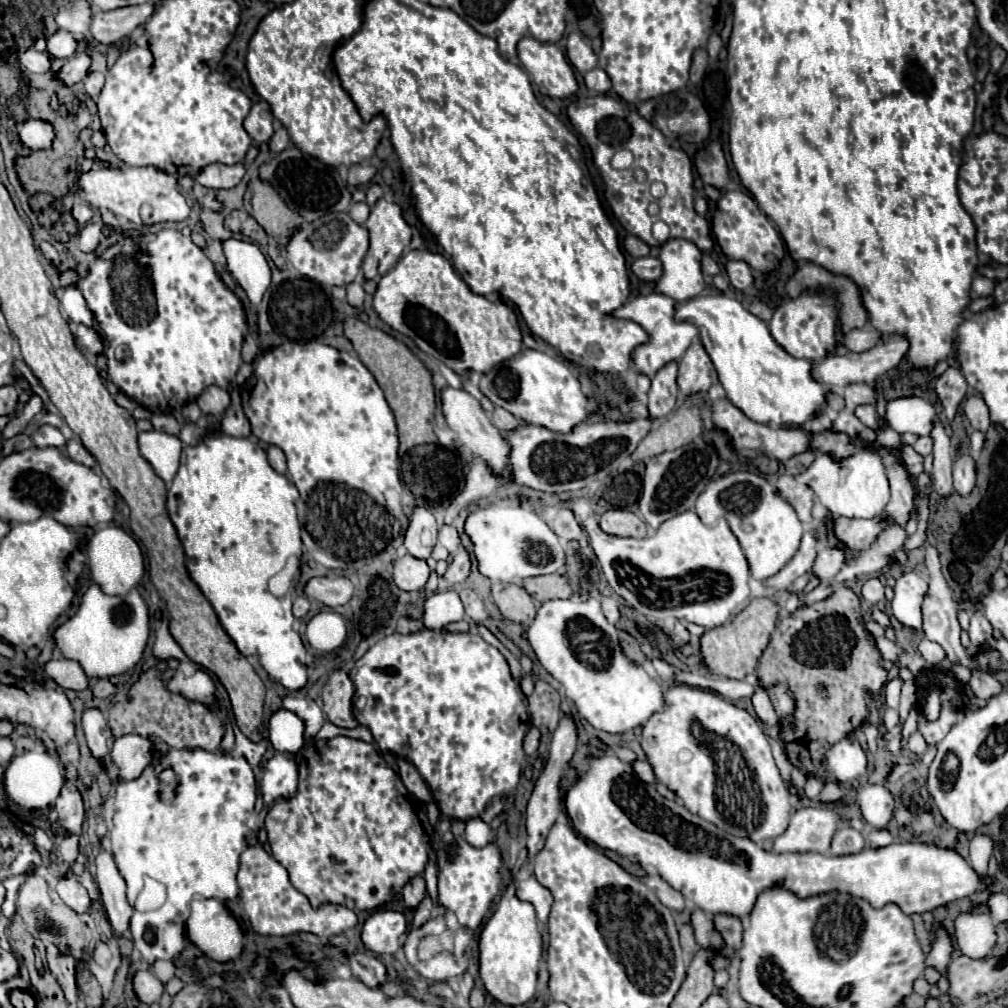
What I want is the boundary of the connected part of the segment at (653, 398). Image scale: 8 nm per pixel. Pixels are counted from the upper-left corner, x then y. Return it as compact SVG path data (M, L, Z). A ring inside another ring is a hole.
M667 363L653 379L651 379L651 389L649 389L649 401L647 409L653 419L663 419L667 417L677 401L677 363Z

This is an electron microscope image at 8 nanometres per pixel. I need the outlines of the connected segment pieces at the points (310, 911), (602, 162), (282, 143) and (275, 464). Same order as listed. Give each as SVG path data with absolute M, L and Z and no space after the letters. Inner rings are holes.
M261 845L249 847L241 853L237 883L241 893L241 905L255 933L293 935L297 931L305 931L315 933L323 943L327 943L331 937L341 935L357 925L357 913L347 907L323 903L319 909L313 909L309 899L291 885L287 871Z
M609 95L589 97L581 107L571 103L567 107L567 115L577 133L587 141L593 153L593 163L605 183L605 199L627 233L643 239L647 245L657 245L651 235L651 225L661 219L671 227L671 237L683 237L695 243L701 251L713 249L709 223L693 209L693 167L683 149L671 147L659 129L655 129L637 111L631 111L625 103ZM621 149L629 149L635 161L629 169L617 171L611 167L611 157ZM615 195L621 195L621 199L615 199ZM652 202L659 203L661 207L657 217L647 213L647 205Z
M275 123L273 129L275 129L275 133L273 133L273 137L269 139L269 151L271 151L271 153L279 153L279 151L283 151L283 149L289 145L289 135L287 135L285 127L279 125L279 123Z
M269 447L267 459L269 459L269 465L271 465L277 473L285 475L285 471L287 471L287 461L285 461L285 453L283 453L279 447Z

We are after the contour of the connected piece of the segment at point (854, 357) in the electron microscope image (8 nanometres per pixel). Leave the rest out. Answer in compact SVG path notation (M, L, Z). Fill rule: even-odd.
M891 335L883 343L875 345L869 351L863 351L863 353L847 353L843 357L827 355L823 361L811 361L811 375L815 381L819 381L827 387L847 387L851 383L873 383L877 377L881 377L889 369L897 367L899 361L903 359L903 355L907 353L907 349L909 349L909 345L907 345L905 337Z

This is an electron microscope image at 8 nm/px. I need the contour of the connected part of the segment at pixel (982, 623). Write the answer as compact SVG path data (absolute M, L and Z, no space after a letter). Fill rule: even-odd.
M979 605L977 611L971 615L969 637L971 637L971 643L973 643L975 647L981 647L981 645L985 643L985 639L993 639L993 627L991 627L991 623L983 617L981 605Z

